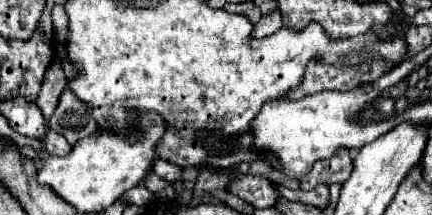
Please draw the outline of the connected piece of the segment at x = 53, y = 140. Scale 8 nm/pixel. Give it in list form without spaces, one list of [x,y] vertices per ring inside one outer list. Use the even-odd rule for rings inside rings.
[[[49,130],[43,142],[45,142],[47,152],[53,154],[53,156],[65,156],[71,150],[71,146],[67,144],[67,140],[59,132],[55,132],[55,130]]]

